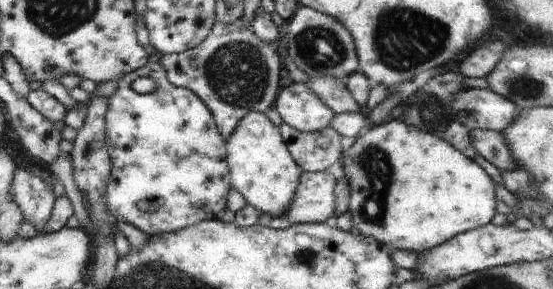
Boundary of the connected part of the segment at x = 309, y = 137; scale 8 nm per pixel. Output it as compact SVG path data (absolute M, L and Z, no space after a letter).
M285 122L280 129L295 163L303 172L326 171L339 164L345 140L330 126L311 133L299 131Z

